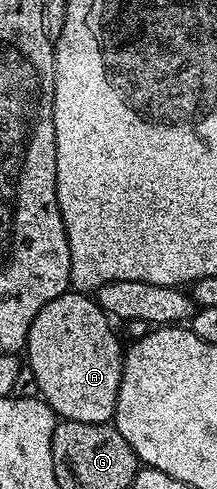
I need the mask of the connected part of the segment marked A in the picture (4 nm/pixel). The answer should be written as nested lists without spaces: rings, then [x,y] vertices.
[[[75,290],[63,292],[58,298],[54,298],[54,302],[46,302],[46,306],[38,310],[38,318],[34,318],[28,331],[26,366],[34,370],[34,378],[38,378],[40,396],[57,417],[91,424],[107,424],[115,417],[124,352],[111,323],[113,324],[113,321],[108,313],[100,309],[91,295]]]

